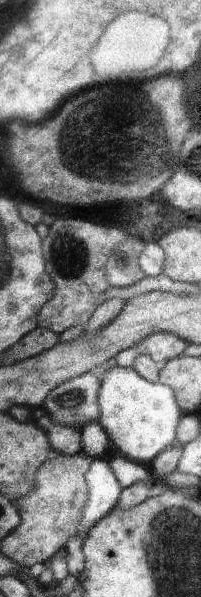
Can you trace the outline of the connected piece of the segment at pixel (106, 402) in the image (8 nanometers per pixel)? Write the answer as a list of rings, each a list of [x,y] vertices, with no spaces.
[[[117,366],[107,370],[101,379],[99,424],[109,440],[129,460],[146,467],[153,459],[177,440],[177,426],[181,420],[180,404],[169,385],[147,382],[130,366]]]

